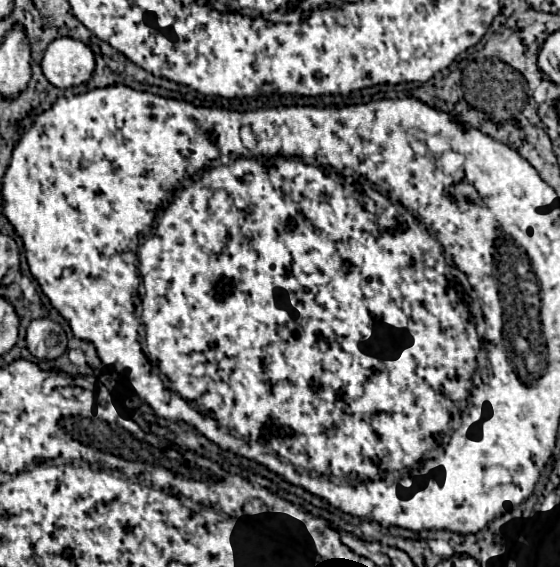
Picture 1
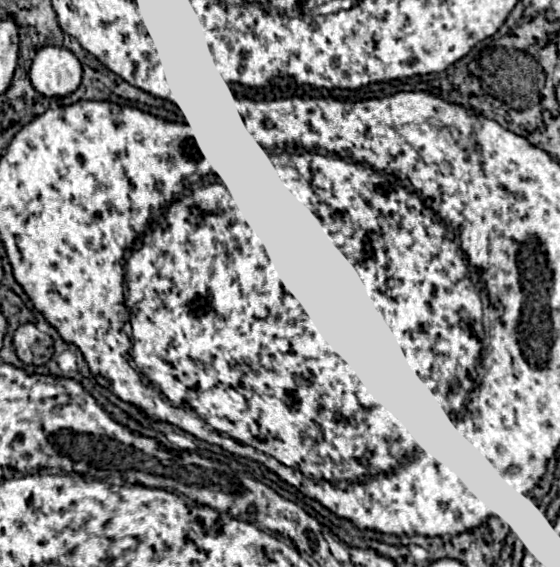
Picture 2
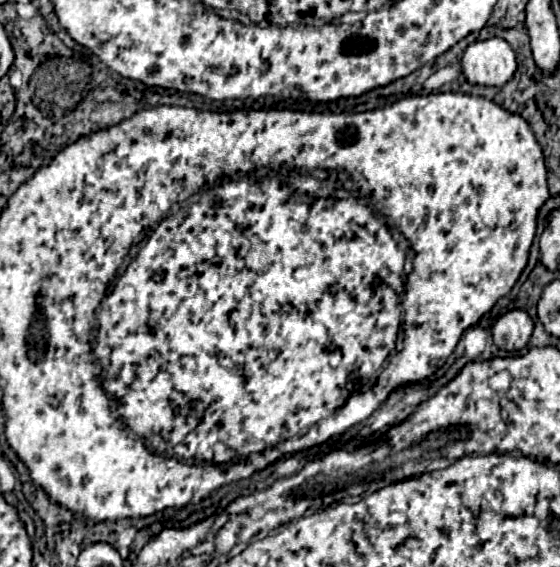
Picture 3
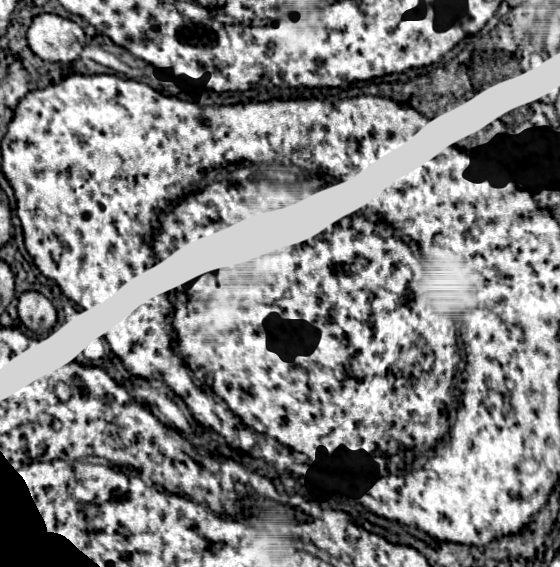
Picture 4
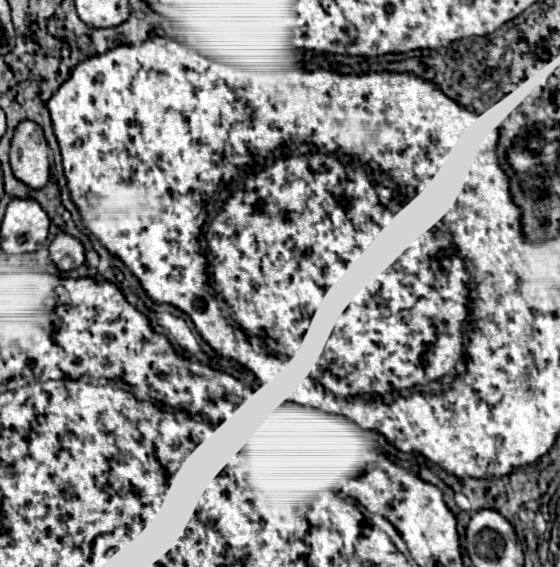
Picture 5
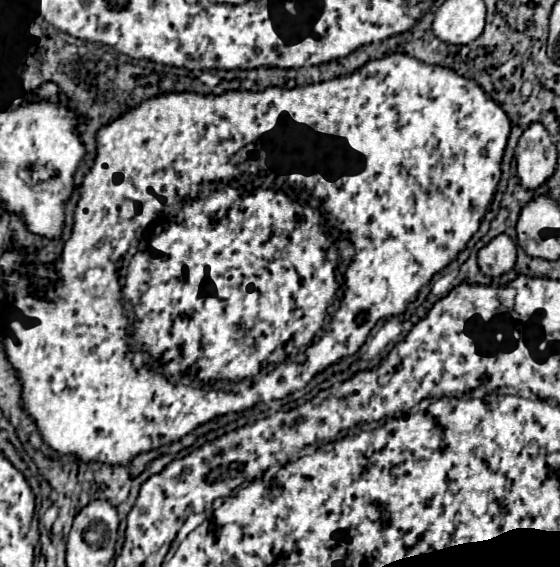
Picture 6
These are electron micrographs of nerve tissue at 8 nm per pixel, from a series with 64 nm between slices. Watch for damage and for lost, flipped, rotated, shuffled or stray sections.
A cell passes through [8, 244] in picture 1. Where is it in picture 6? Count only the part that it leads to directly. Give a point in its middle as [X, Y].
[535, 153]

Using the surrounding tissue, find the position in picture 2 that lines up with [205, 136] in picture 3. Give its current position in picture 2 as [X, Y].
[369, 126]

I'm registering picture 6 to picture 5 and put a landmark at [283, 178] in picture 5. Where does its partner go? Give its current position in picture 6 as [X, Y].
[279, 193]

